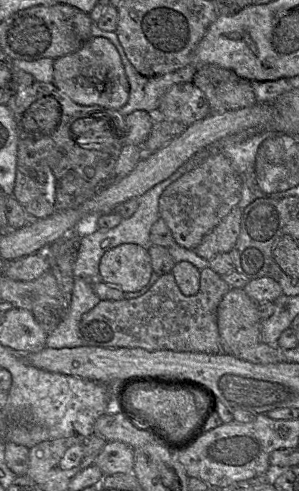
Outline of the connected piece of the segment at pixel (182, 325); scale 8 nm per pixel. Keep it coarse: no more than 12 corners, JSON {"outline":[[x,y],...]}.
{"outline":[[209,267],[195,295],[171,273],[81,317],[84,346],[221,353],[231,287]]}

